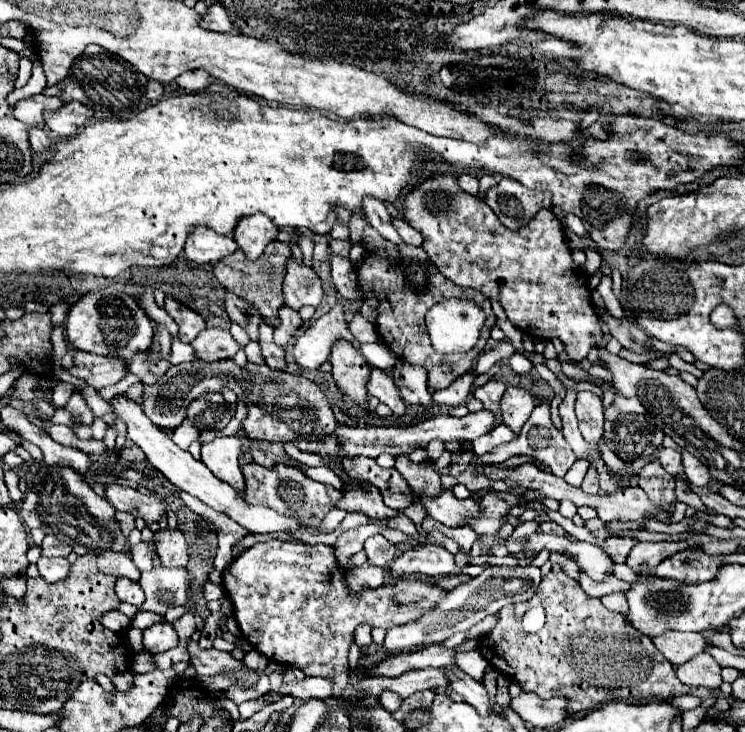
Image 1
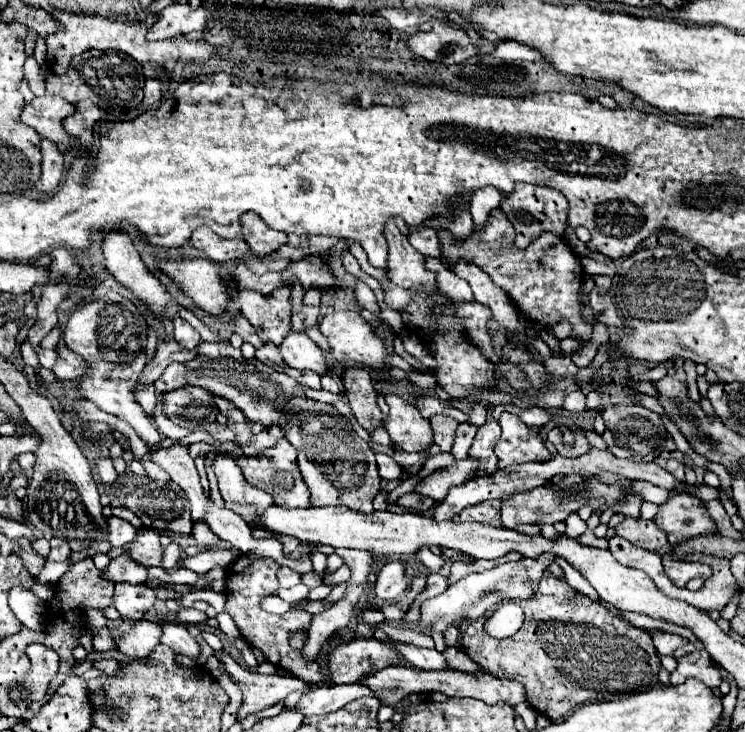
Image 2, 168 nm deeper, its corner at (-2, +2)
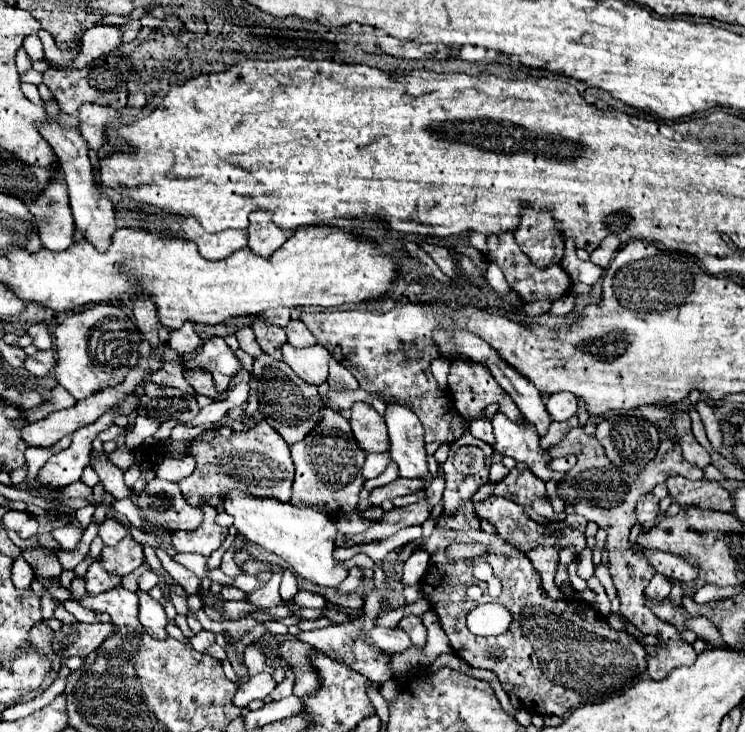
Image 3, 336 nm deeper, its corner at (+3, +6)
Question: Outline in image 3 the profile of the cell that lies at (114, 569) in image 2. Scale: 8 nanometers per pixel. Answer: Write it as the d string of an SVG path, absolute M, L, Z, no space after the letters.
M94 560L86 572L86 590L88 590L88 596L94 596L94 594L100 594L100 592L106 592L110 588L116 588L120 586L122 578L120 576L114 576L110 572L104 570L104 564L100 560Z

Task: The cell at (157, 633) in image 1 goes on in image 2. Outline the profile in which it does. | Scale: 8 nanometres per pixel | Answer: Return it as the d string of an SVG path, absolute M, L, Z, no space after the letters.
M139 620L133 624L131 632L125 632L125 634L113 638L113 642L121 654L145 658L159 644L159 638L161 638L161 628L155 622Z

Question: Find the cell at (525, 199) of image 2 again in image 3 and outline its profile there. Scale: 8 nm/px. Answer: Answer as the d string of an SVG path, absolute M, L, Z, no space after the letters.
M530 204L522 206L520 226L514 230L516 244L536 266L548 266L560 262L564 254L564 240L556 230L552 210L534 210Z

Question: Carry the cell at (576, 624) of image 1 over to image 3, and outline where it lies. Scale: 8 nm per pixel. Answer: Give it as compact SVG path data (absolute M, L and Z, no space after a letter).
M468 432L452 444L450 456L442 466L446 472L446 490L442 504L446 506L444 512L448 516L440 518L436 528L460 528L460 532L464 532L464 540L460 542L482 542L490 546L490 552L478 560L488 562L494 570L494 576L500 578L502 594L498 598L492 598L492 602L508 606L514 614L514 620L506 634L494 638L478 638L466 628L466 614L476 606L472 600L466 600L466 590L478 582L472 574L476 562L448 562L444 558L444 550L452 542L444 540L440 532L432 532L432 536L422 542L422 548L430 554L430 570L424 576L426 588L422 588L422 592L432 610L436 610L436 614L440 616L442 628L448 634L454 654L468 662L472 668L492 670L502 682L502 688L510 696L516 696L530 714L564 716L578 704L600 702L622 694L626 688L636 684L636 676L640 676L648 666L644 646L628 632L610 628L588 602L576 598L552 600L542 588L540 572L526 558L526 554L522 554L512 544L506 544L502 538L482 532L476 514L470 508L470 498L484 482L488 482L488 468L480 472L480 476L462 476L460 472L456 472L456 468L452 468L454 452L464 444L474 444L484 450L486 458L492 458L492 446L470 436Z

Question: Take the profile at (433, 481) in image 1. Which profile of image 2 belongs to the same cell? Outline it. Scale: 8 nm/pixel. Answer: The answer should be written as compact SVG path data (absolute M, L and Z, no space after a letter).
M485 500L477 506L465 508L459 514L461 522L479 522L479 524L489 524L499 528L501 526L501 500Z

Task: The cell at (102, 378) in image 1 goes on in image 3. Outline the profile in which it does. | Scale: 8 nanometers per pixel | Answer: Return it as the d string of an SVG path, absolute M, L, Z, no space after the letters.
M40 350L34 356L26 358L26 370L34 376L48 376L48 372L54 368L54 350Z

